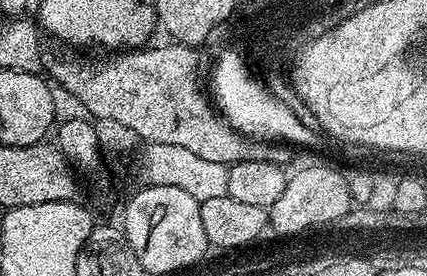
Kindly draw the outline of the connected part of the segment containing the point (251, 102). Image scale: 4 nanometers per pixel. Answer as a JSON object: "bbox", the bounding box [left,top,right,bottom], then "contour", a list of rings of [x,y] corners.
{"bbox":[210,55,320,147],"contour":[[[218,55],[213,60],[214,72],[210,75],[210,83],[214,86],[213,102],[222,118],[230,126],[237,129],[241,135],[259,141],[277,141],[282,145],[295,145],[296,143],[302,147],[317,145],[318,138],[320,138],[319,131],[304,126],[299,119],[294,119],[294,115],[290,115],[290,111],[286,111],[282,103],[274,103],[270,95],[262,95],[262,91],[258,91],[258,87],[254,87],[254,83],[246,79],[246,71],[242,71],[242,63],[238,63],[234,55],[225,56],[226,59]]]}

